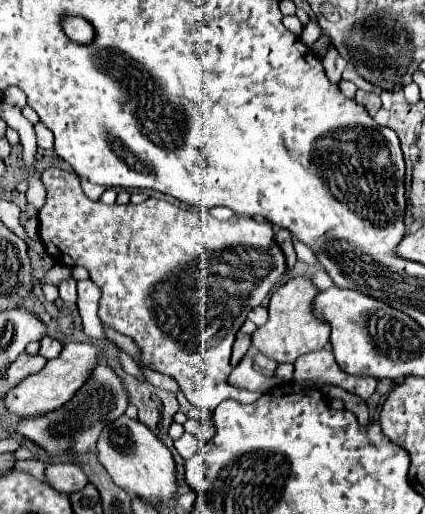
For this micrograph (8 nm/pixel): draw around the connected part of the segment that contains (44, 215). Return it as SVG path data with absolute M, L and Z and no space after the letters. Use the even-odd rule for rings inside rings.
M47 168L43 170L41 174L41 180L45 184L45 190L47 190L47 200L39 212L39 236L47 248L47 254L51 254L59 264L63 262L65 266L83 266L89 270L89 278L99 286L101 290L101 300L99 300L99 318L105 326L111 326L115 332L123 334L123 336L129 336L137 348L139 348L139 364L155 370L155 372L161 372L161 374L167 374L171 378L177 380L181 392L185 394L185 398L195 406L199 408L201 412L213 412L219 402L227 400L227 398L233 398L237 402L255 402L257 394L253 392L245 392L245 390L239 390L231 384L227 384L227 376L229 372L233 370L229 358L231 358L231 346L233 346L233 340L235 340L235 334L237 330L241 328L241 324L245 322L247 318L247 312L249 312L249 306L255 308L259 306L267 294L271 292L271 288L277 284L277 280L287 272L287 264L285 264L285 256L283 256L283 250L277 248L277 242L275 242L275 234L273 234L273 228L269 222L265 220L255 220L255 218L249 218L249 216L241 216L241 214L235 214L233 218L229 218L227 222L219 222L215 220L209 210L205 208L179 208L167 200L159 200L159 198L147 198L143 204L125 204L125 206L119 206L119 204L113 204L113 206L107 206L103 202L93 202L89 200L83 190L81 190L81 184L79 184L79 176L73 174L73 172L65 172L61 168Z

